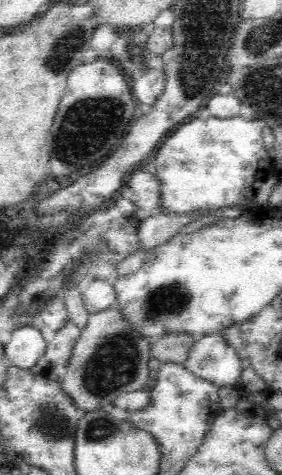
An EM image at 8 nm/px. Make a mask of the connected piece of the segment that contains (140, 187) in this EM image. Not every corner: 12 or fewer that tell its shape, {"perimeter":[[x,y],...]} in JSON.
{"perimeter":[[140,169],[127,179],[137,194],[140,220],[162,202],[164,189],[156,173]]}

